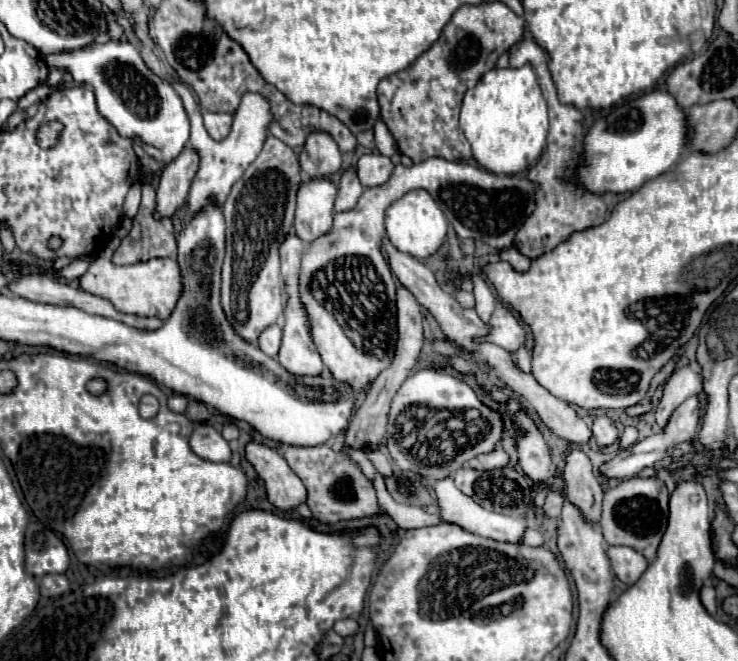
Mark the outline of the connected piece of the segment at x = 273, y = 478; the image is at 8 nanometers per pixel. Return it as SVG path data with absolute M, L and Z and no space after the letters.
M249 441L245 447L245 459L253 465L259 479L265 483L267 499L281 511L295 509L305 501L307 493L301 479L291 471L287 461L269 445Z

